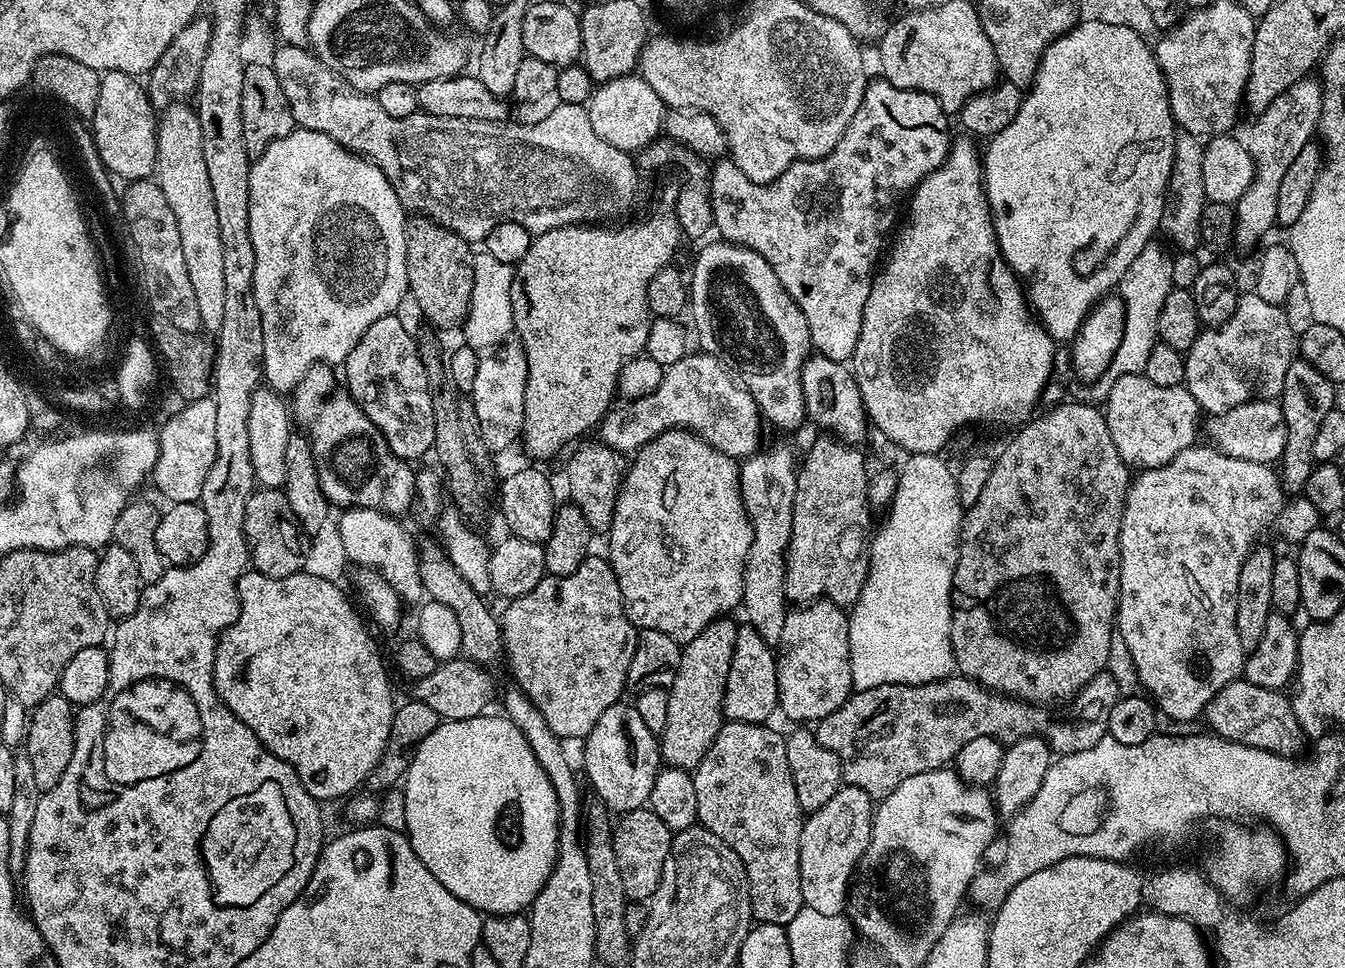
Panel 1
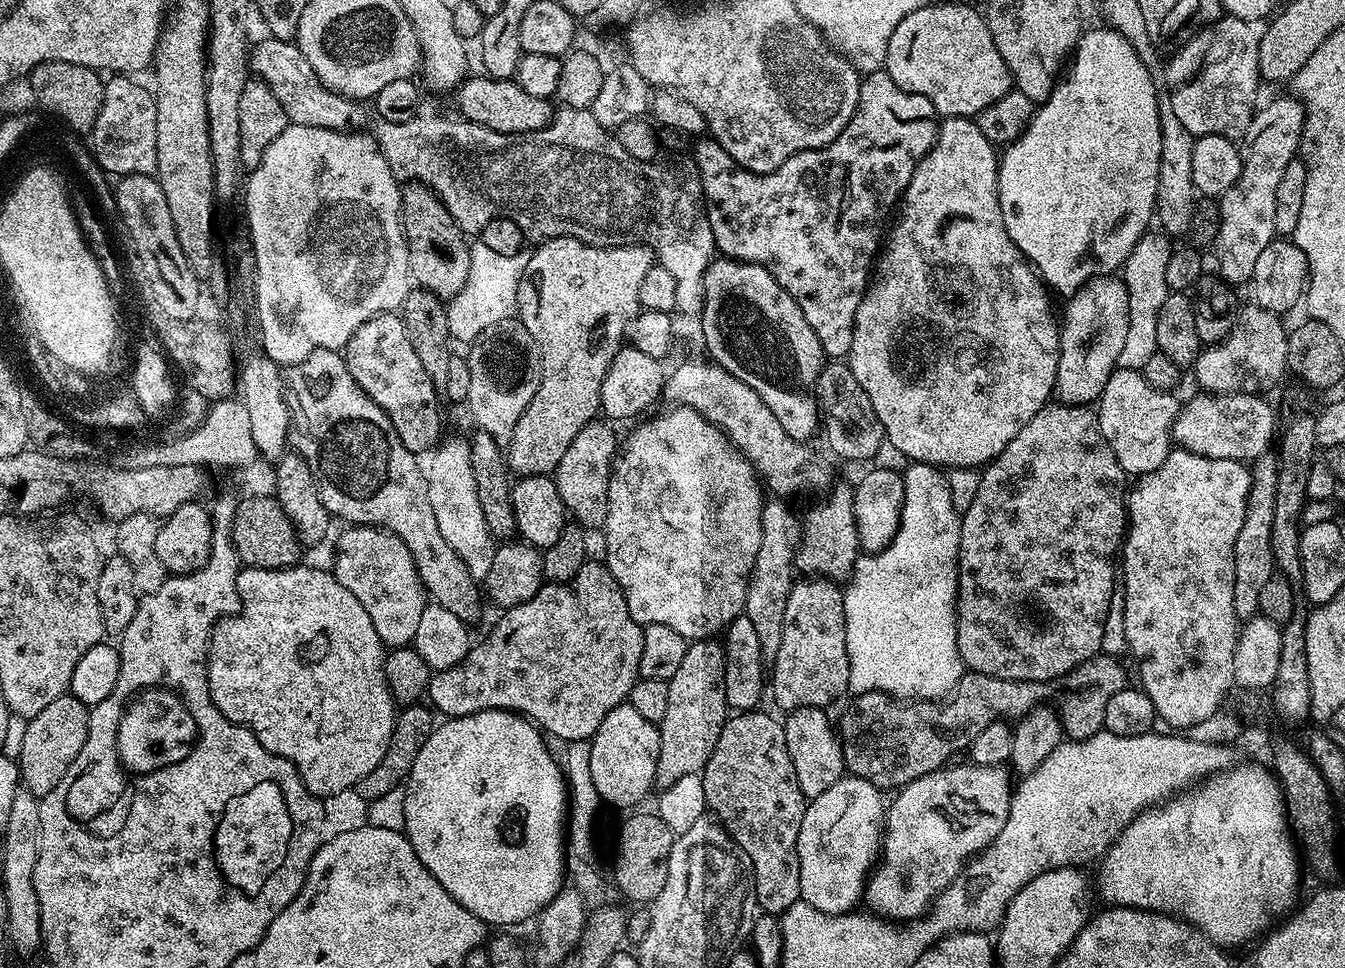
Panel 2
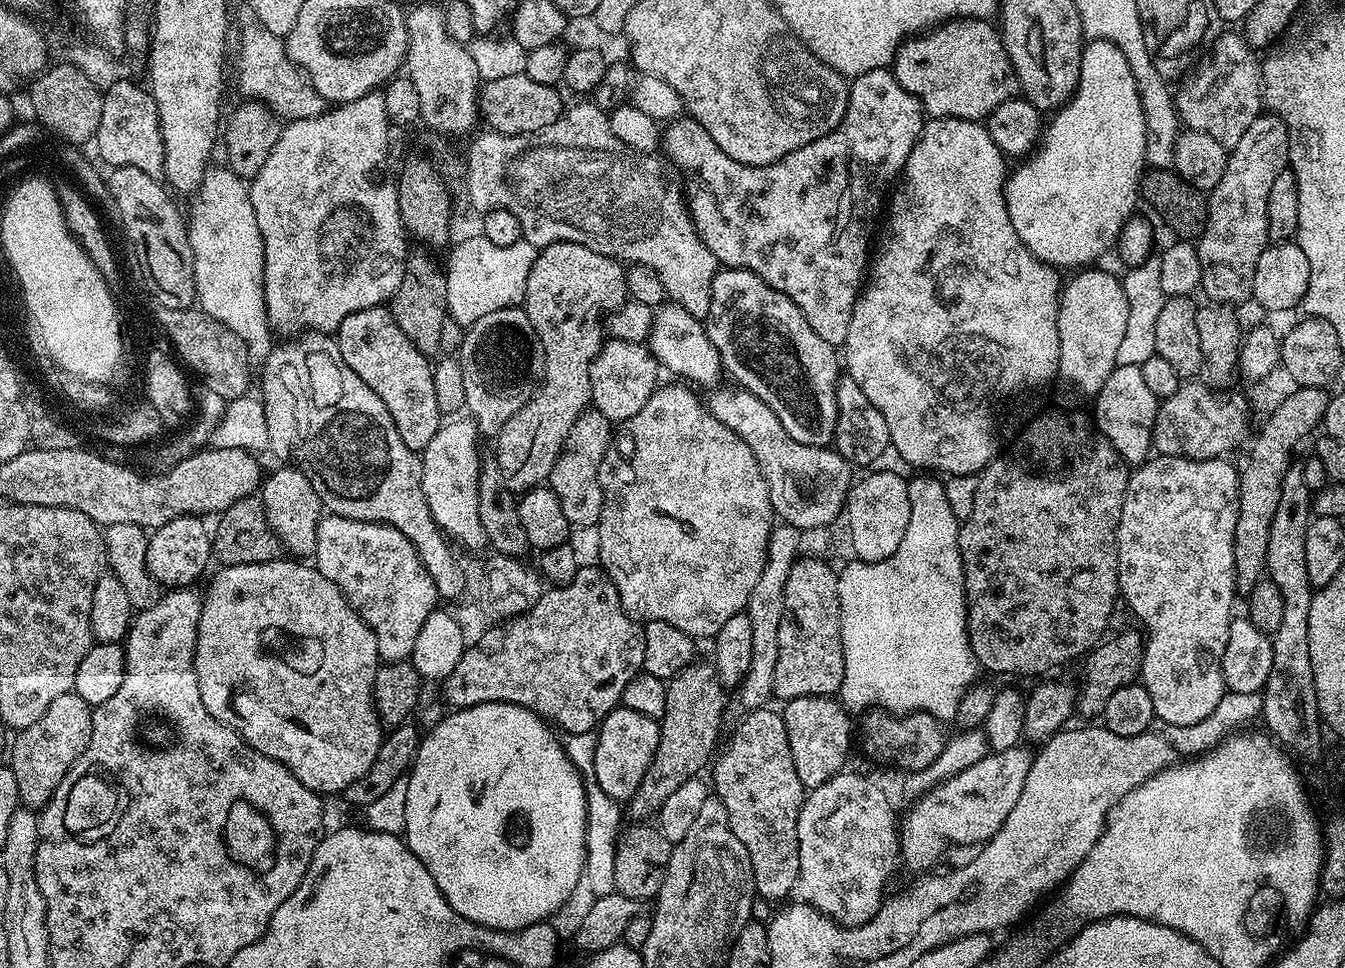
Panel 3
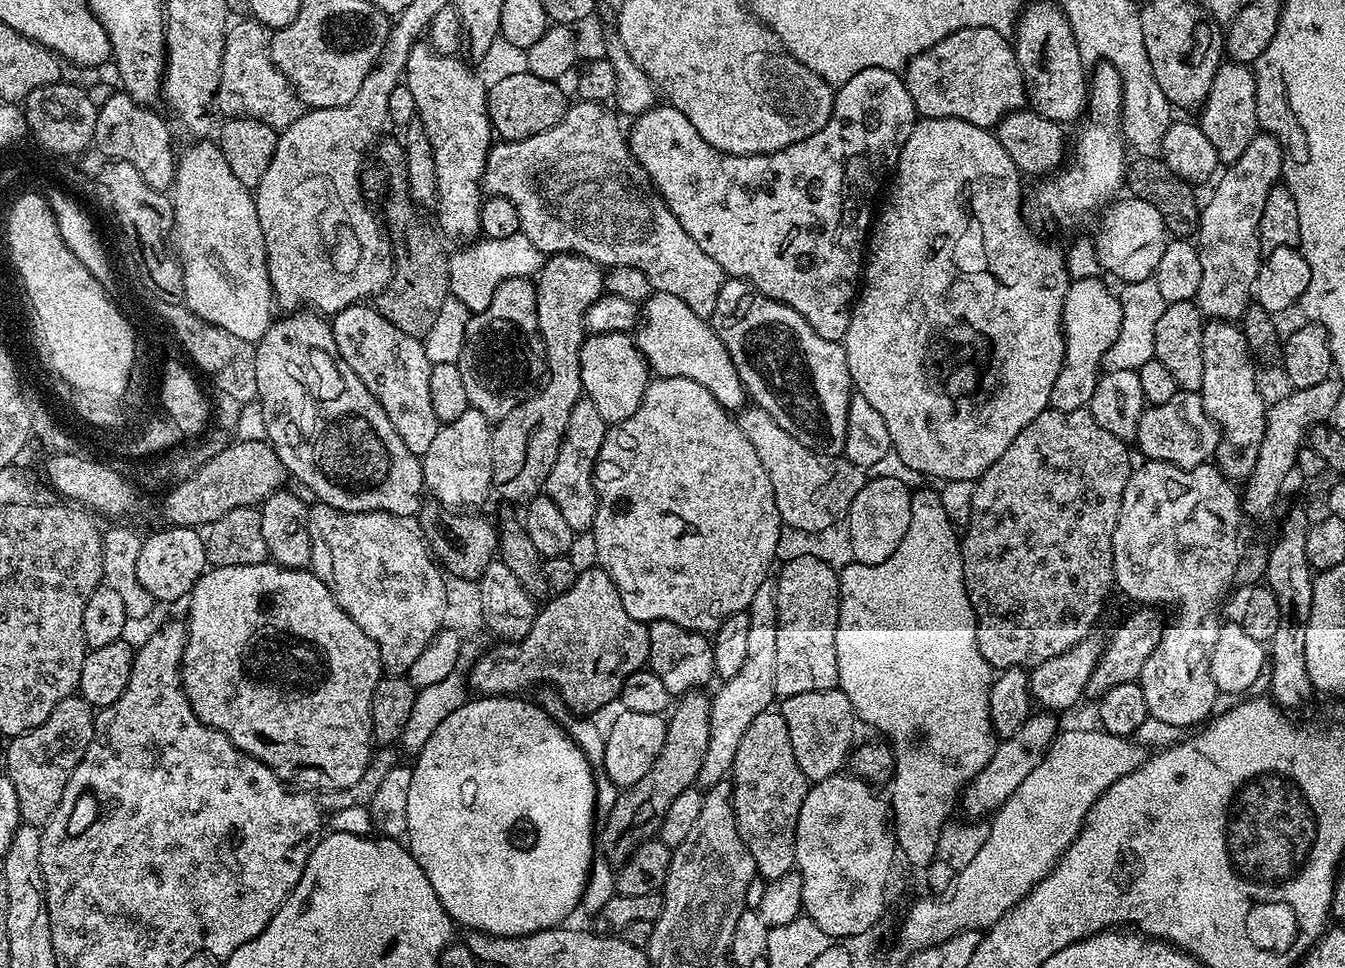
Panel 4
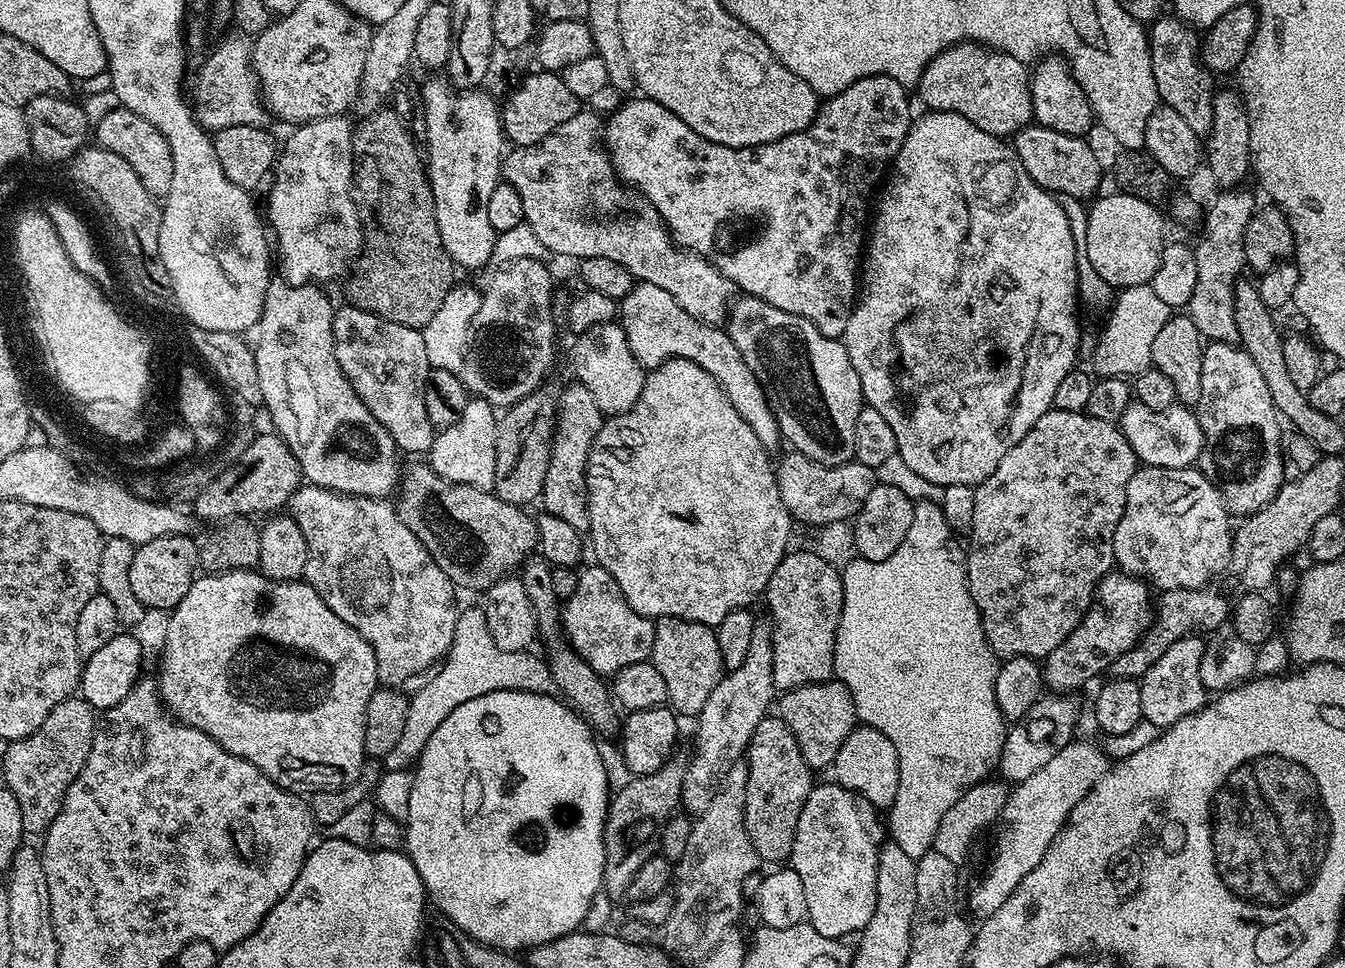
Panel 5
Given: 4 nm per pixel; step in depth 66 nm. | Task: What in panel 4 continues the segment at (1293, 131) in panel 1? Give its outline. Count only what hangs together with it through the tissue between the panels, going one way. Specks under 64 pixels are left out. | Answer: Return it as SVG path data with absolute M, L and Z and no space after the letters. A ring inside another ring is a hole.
M1258 134L1240 157L1223 169L1224 177L1222 172L1215 181L1212 197L1203 201L1200 222L1194 233L1195 243L1199 245L1198 258L1202 262L1202 282L1198 282L1195 302L1205 317L1236 322L1246 311L1244 264L1255 265L1261 259L1258 222L1270 190L1281 179L1285 155L1275 135Z

